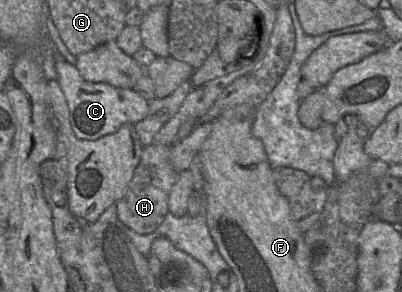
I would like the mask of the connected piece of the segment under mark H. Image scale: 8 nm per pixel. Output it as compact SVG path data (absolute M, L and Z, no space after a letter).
M151 143L144 147L127 191L116 203L118 221L138 234L154 232L169 212L168 198L178 174L170 161L170 145Z

